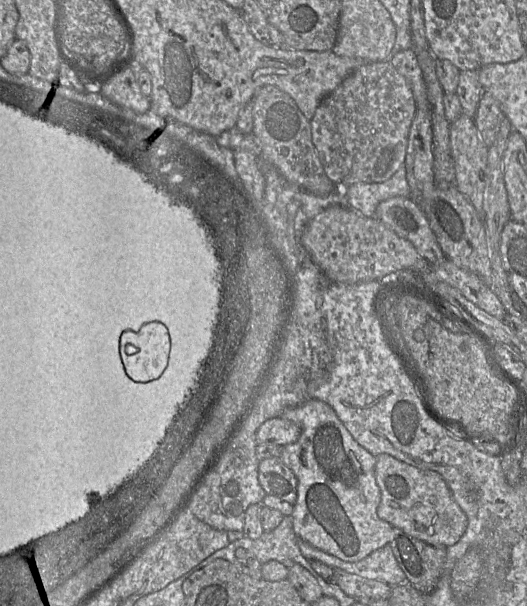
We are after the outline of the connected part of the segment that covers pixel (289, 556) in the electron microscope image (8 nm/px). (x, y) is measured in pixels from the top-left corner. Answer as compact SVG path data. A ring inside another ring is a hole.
M292 515L284 516L280 525L271 532L264 532L263 535L256 540L242 537L233 542L230 542L226 547L214 552L209 556L208 564L216 559L225 559L232 563L237 569L241 570L244 574L251 576L252 578L259 580L262 579L261 566L270 561L275 560L285 564L287 567L293 564L299 564L307 569L311 574L315 574L315 571L310 565L310 560L306 559L298 546L298 537L294 533ZM242 548L248 551L249 557L245 560L240 560L235 556L236 549Z

